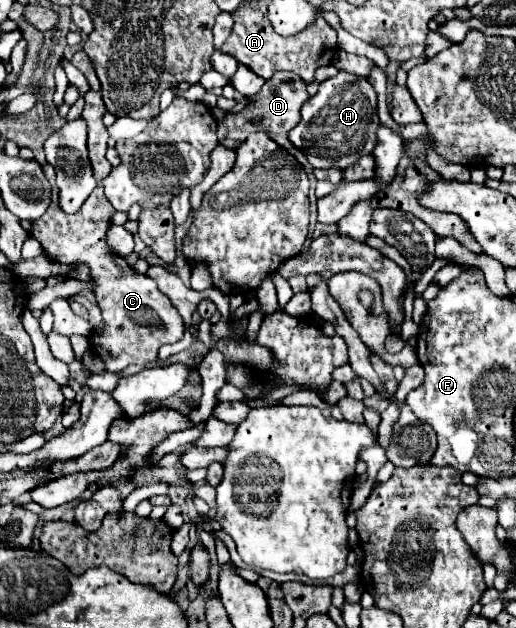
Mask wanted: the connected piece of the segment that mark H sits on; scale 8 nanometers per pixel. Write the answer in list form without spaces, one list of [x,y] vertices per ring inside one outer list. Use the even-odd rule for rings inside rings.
[[[339,70],[337,76],[323,80],[319,92],[301,108],[301,122],[289,132],[289,140],[307,156],[313,168],[347,168],[363,154],[371,154],[371,144],[377,144],[377,94],[367,78]],[[329,142],[347,144],[329,144]]]

